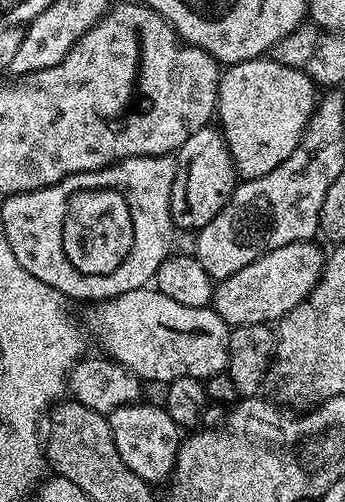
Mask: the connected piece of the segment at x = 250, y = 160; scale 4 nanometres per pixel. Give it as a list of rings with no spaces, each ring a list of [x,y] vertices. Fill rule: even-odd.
[[[273,56],[253,58],[221,71],[216,122],[226,137],[235,171],[243,179],[264,176],[292,156],[314,111],[314,90],[316,84],[307,74],[280,64]]]

